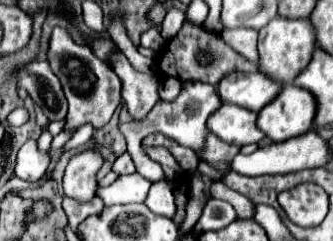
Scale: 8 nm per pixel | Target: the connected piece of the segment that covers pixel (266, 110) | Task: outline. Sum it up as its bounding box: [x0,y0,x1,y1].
[257,85,315,141]

